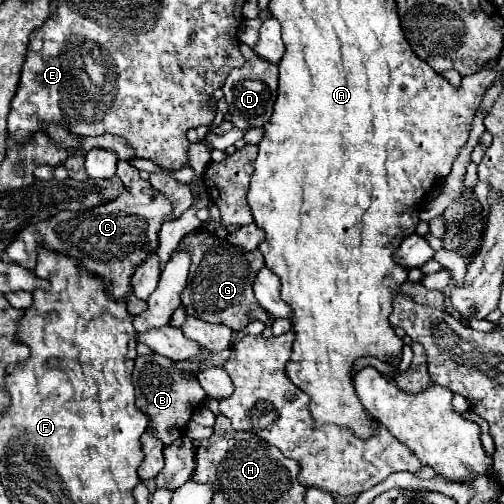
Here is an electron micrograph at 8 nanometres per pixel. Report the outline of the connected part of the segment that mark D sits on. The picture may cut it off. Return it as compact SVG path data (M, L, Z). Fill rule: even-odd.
M240 44L240 52L244 54L246 64L240 70L232 70L224 84L224 100L228 102L228 112L232 114L232 124L236 128L262 128L270 116L276 102L276 88L278 88L278 66L272 62L264 62L252 54L248 44Z

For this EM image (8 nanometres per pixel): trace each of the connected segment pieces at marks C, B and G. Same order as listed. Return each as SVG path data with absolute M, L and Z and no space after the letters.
M119 160L116 175L124 182L124 192L114 202L80 212L58 212L36 226L22 230L18 240L24 244L26 260L18 264L32 270L36 264L36 248L46 246L80 260L88 272L110 280L112 296L124 300L130 290L130 276L134 274L138 262L144 262L158 248L158 230L162 220L172 210L166 198L154 190L148 180L142 180L139 170L130 162Z
M160 354L138 356L134 372L132 372L132 382L136 388L136 408L152 420L148 430L152 430L154 438L158 438L164 446L170 446L182 435L181 430L186 428L194 410L206 398L206 394L196 378L194 380L184 378L182 370L178 370L172 364L172 360L168 360Z
M204 228L186 234L180 242L180 248L184 248L192 258L188 284L182 292L182 304L186 308L186 316L194 316L204 322L224 324L234 332L248 326L250 314L266 320L266 312L258 308L252 292L252 278L256 278L256 270L264 266L260 250L246 252L240 250L238 246L232 246L226 240L214 240L214 236Z

